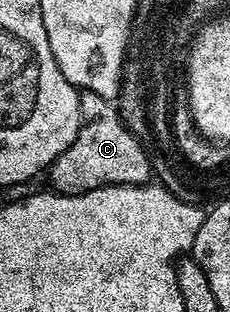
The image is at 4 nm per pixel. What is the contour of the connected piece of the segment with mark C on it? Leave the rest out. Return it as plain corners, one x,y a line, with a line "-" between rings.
86,92
79,95
81,125
73,144
51,163
50,189
56,194
84,194
100,190
102,186
145,186
153,178
153,158
147,155
148,147
125,128
116,103

